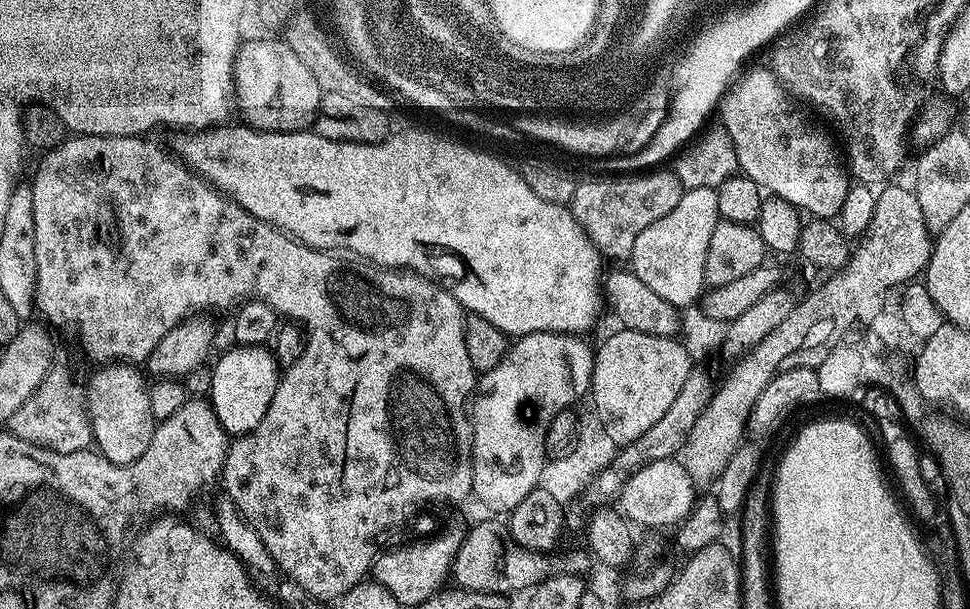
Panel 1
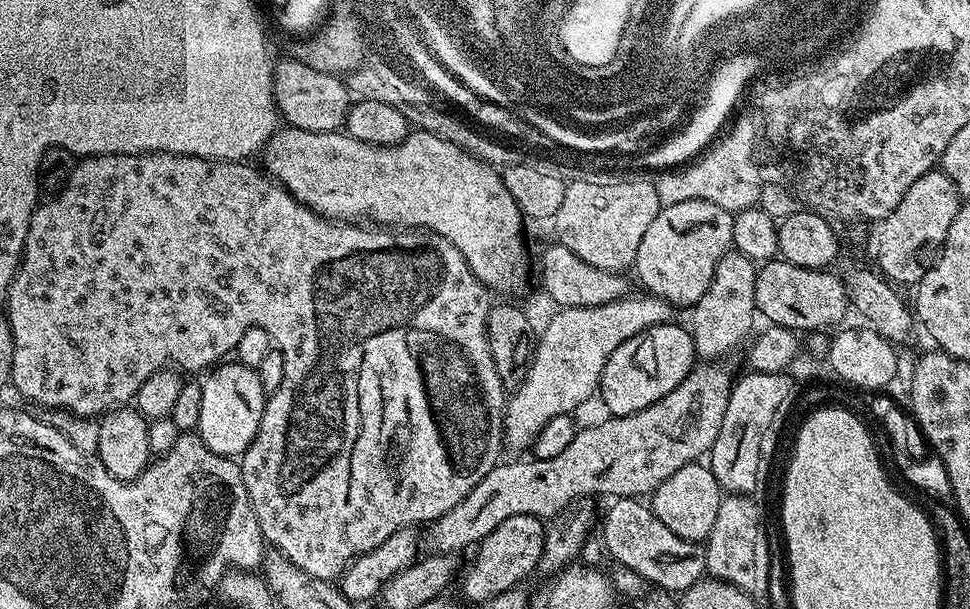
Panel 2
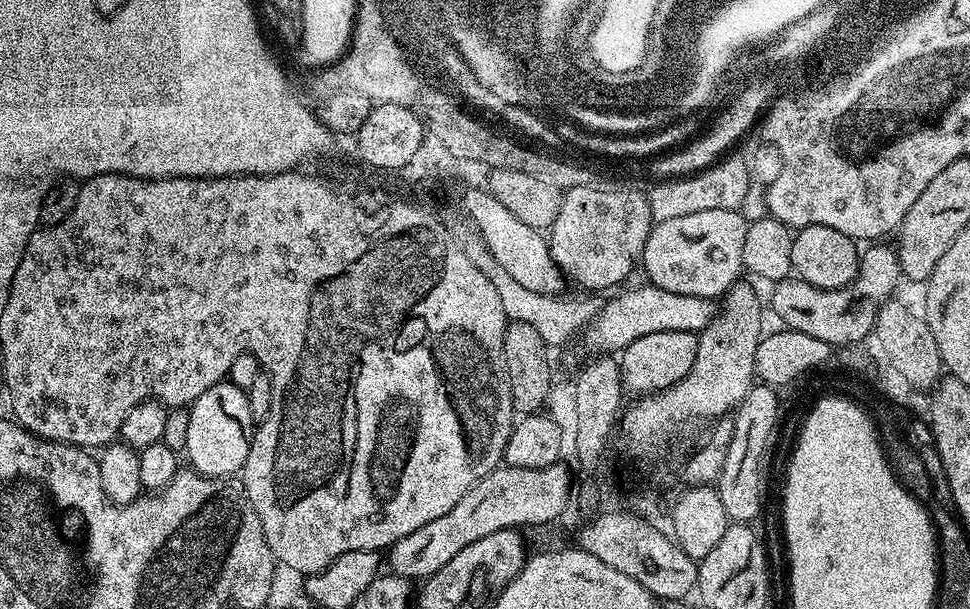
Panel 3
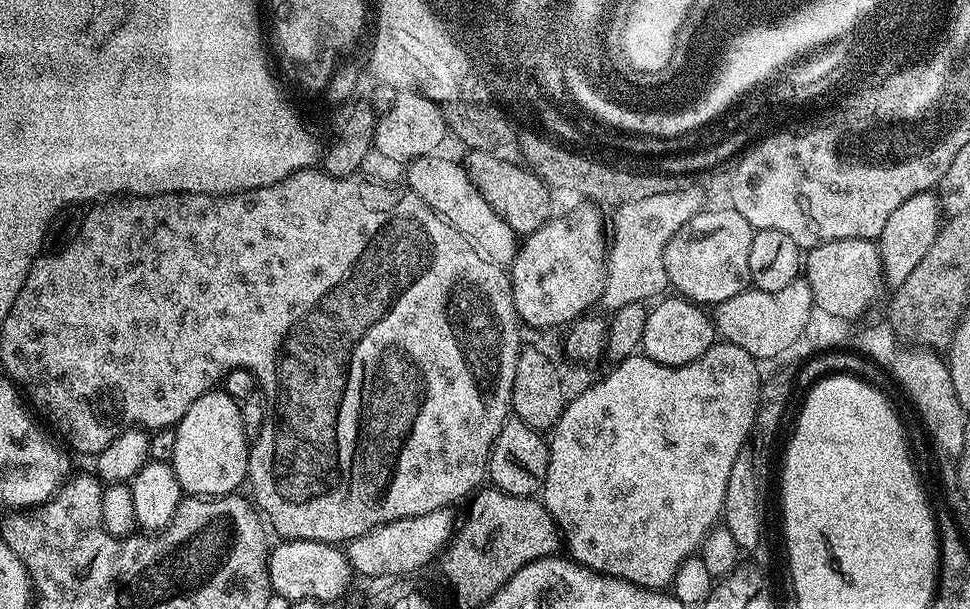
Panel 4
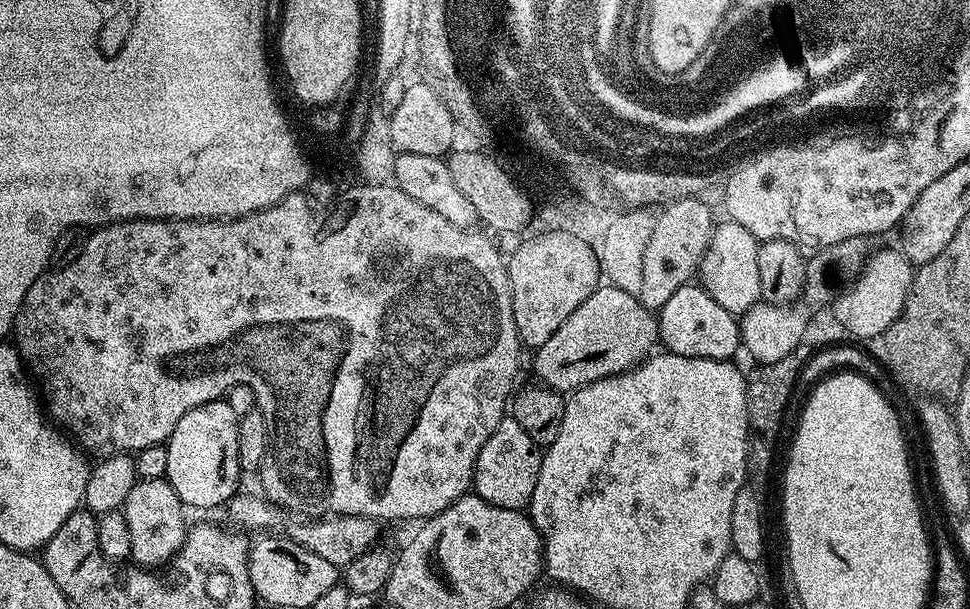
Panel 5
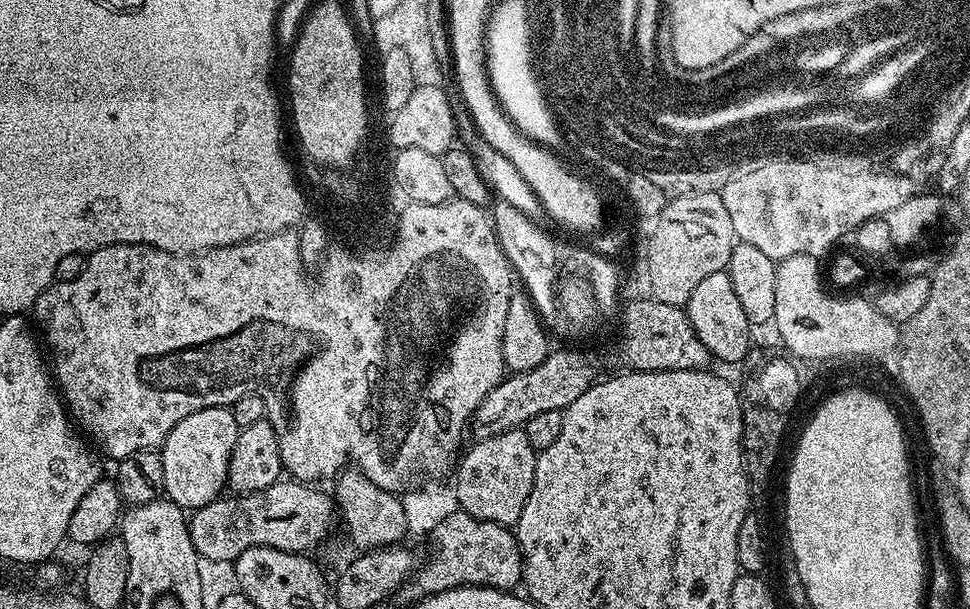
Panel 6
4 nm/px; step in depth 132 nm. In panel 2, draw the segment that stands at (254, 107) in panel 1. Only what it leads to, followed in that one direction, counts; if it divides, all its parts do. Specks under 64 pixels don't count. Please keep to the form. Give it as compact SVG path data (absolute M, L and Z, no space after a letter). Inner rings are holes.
M285 58L281 64L279 61L275 65L272 93L276 96L279 115L289 128L311 132L335 132L344 128L350 107L350 91L338 77L319 73L302 61Z

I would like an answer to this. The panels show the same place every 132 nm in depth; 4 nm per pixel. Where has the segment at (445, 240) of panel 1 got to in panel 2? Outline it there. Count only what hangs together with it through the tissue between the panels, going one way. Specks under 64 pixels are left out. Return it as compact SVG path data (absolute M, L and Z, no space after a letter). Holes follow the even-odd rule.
M284 126L268 139L268 143L262 149L263 156L265 164L263 167L266 169L267 175L285 188L291 196L299 198L299 200L308 200L308 205L313 208L320 208L320 212L324 212L328 216L355 216L358 221L364 216L374 216L375 220L382 222L421 224L425 230L446 238L446 242L450 242L462 254L462 258L468 263L472 273L484 283L485 288L493 293L516 292L528 280L528 252L524 249L524 223L526 223L524 213L520 211L518 202L514 200L503 184L501 173L491 164L486 164L476 156L471 156L469 152L465 152L463 148L454 146L454 142L446 142L429 132L412 130L409 131L405 140L394 146L374 146L366 142L358 142L358 138L348 135L347 131L344 130L311 132L310 130L298 130Z

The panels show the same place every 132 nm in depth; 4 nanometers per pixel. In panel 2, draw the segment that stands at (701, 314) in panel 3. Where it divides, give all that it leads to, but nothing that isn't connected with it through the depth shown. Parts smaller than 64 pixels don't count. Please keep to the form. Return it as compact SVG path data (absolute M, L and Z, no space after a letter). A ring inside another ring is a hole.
M629 294L620 300L606 302L606 306L556 310L552 321L545 326L544 333L542 331L539 333L536 351L532 353L532 364L524 376L524 383L511 393L507 401L504 413L504 444L507 447L531 449L533 442L536 441L536 435L540 433L542 426L546 426L546 422L550 422L550 418L575 413L574 410L579 404L584 404L591 396L597 395L602 370L610 354L614 354L614 350L618 350L618 346L622 346L626 338L634 338L648 328L669 323L673 319L673 305L651 294L639 295Z

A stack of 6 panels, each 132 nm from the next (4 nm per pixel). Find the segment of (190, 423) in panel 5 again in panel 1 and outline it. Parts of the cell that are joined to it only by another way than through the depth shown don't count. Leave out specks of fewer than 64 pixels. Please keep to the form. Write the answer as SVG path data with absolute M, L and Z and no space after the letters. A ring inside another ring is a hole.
M232 346L232 349L217 364L211 365L212 391L210 403L218 414L218 422L222 422L229 437L244 436L252 432L258 422L268 413L270 398L274 394L282 375L276 357L267 347L245 348Z

